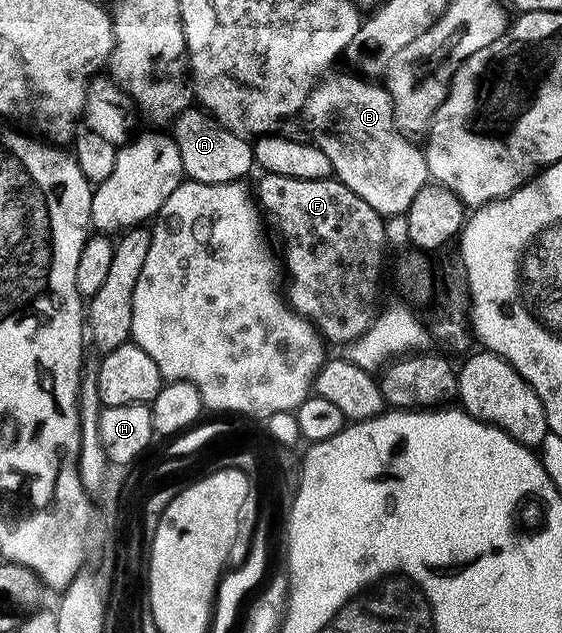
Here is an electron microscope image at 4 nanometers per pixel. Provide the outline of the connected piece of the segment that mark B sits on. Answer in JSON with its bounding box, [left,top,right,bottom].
[310,76,428,218]

